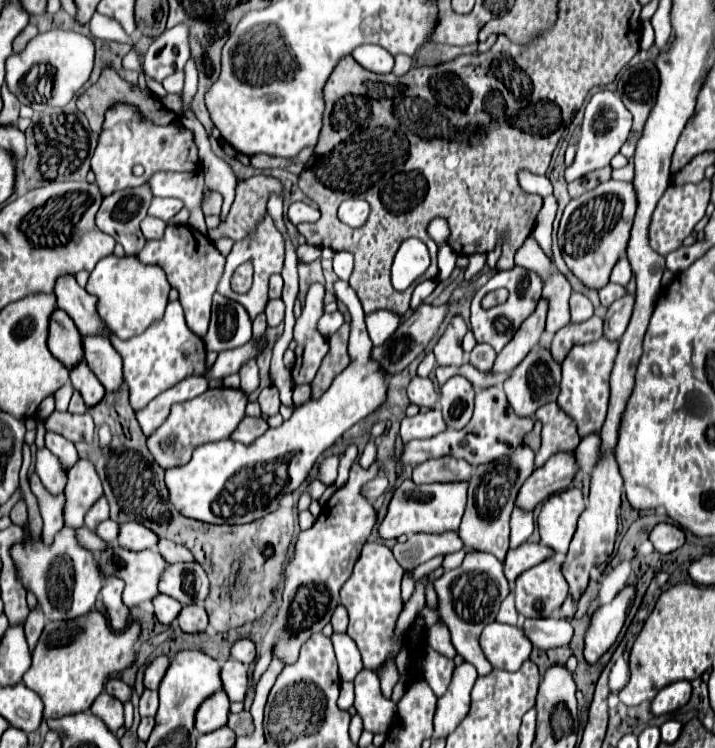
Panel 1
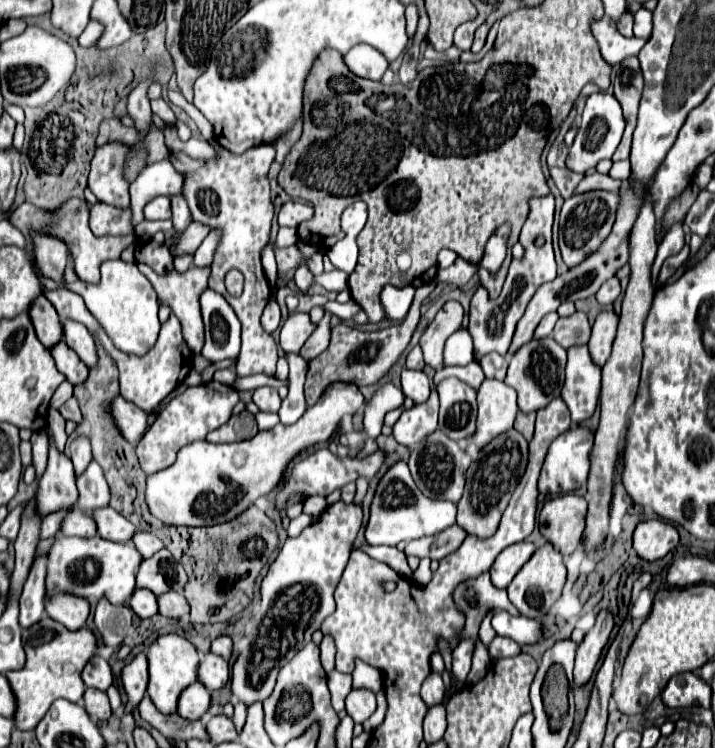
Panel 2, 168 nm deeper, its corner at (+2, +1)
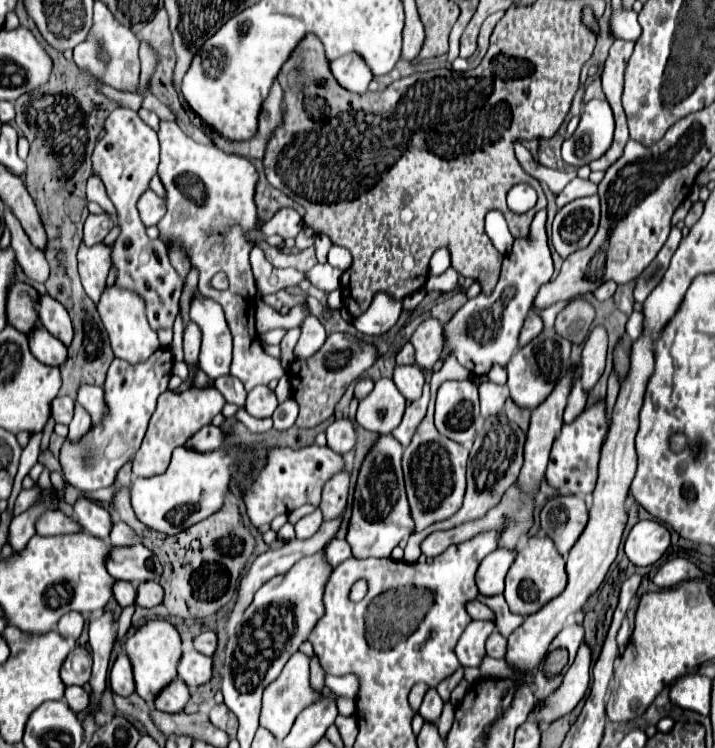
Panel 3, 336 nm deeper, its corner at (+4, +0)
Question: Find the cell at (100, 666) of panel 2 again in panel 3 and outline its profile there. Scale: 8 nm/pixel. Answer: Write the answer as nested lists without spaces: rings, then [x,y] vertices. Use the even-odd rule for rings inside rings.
[[[76,646],[70,656],[66,658],[62,666],[62,680],[66,686],[84,686],[90,682],[90,672],[92,672],[92,658],[90,652],[82,646]]]

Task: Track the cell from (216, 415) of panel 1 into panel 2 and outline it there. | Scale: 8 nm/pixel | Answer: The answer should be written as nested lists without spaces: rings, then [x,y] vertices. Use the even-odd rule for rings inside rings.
[[[210,381],[210,383],[198,385],[198,387],[188,387],[188,391],[182,391],[180,395],[176,395],[162,409],[162,413],[158,415],[158,419],[154,421],[150,431],[144,435],[144,439],[136,447],[136,455],[138,455],[142,471],[146,475],[152,475],[152,473],[158,473],[158,471],[170,467],[176,461],[176,453],[180,447],[184,447],[186,443],[192,443],[192,441],[200,441],[210,431],[224,425],[230,419],[232,409],[238,401],[240,401],[238,391],[234,387],[222,385],[218,381]]]

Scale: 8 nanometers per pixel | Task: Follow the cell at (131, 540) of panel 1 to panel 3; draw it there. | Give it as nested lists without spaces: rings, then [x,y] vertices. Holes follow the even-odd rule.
[[[84,498],[84,500],[78,500],[74,504],[74,514],[76,514],[76,518],[82,524],[86,534],[108,540],[110,524],[114,524],[114,520],[112,520],[112,516],[106,508],[102,508],[100,504]]]

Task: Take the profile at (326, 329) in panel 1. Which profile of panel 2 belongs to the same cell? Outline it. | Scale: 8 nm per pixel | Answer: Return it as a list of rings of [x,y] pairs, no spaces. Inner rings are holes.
[[[290,313],[280,331],[280,347],[284,353],[298,353],[314,329],[308,313]]]

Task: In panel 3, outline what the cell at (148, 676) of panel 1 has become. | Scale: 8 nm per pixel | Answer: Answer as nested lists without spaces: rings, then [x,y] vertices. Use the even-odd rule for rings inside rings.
[[[124,650],[118,652],[118,658],[110,670],[110,686],[112,686],[114,694],[120,694],[120,696],[132,696],[134,694],[132,664],[130,664],[130,658],[126,656]]]

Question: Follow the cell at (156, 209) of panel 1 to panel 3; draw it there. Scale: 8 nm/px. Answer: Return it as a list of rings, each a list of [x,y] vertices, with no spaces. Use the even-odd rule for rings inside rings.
[[[146,190],[138,200],[138,212],[146,226],[156,226],[158,220],[162,220],[166,214],[166,202],[152,190]]]

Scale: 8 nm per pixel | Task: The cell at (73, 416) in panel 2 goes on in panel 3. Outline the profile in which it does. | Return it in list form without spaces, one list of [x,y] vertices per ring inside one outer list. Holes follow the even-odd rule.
[[[58,396],[52,402],[52,418],[56,424],[70,424],[74,412],[74,402],[68,396]]]

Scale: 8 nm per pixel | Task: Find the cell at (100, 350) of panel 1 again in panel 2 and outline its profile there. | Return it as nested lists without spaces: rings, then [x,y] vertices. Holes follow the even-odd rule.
[[[72,319],[62,321],[62,331],[64,331],[62,335],[64,343],[72,347],[88,367],[92,367],[92,363],[96,363],[96,347],[92,343],[90,331],[82,323],[72,321]]]

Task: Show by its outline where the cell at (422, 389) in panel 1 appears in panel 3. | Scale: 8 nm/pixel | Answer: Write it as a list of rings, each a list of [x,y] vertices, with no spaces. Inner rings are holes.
[[[396,366],[394,384],[408,402],[414,402],[418,400],[418,396],[422,396],[424,374],[418,366]]]

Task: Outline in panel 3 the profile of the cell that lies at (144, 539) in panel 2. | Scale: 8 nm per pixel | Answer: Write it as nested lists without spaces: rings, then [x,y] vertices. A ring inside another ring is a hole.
[[[114,522],[112,532],[110,532],[110,544],[122,548],[122,544],[140,544],[140,540],[138,540],[136,532],[128,524]]]

